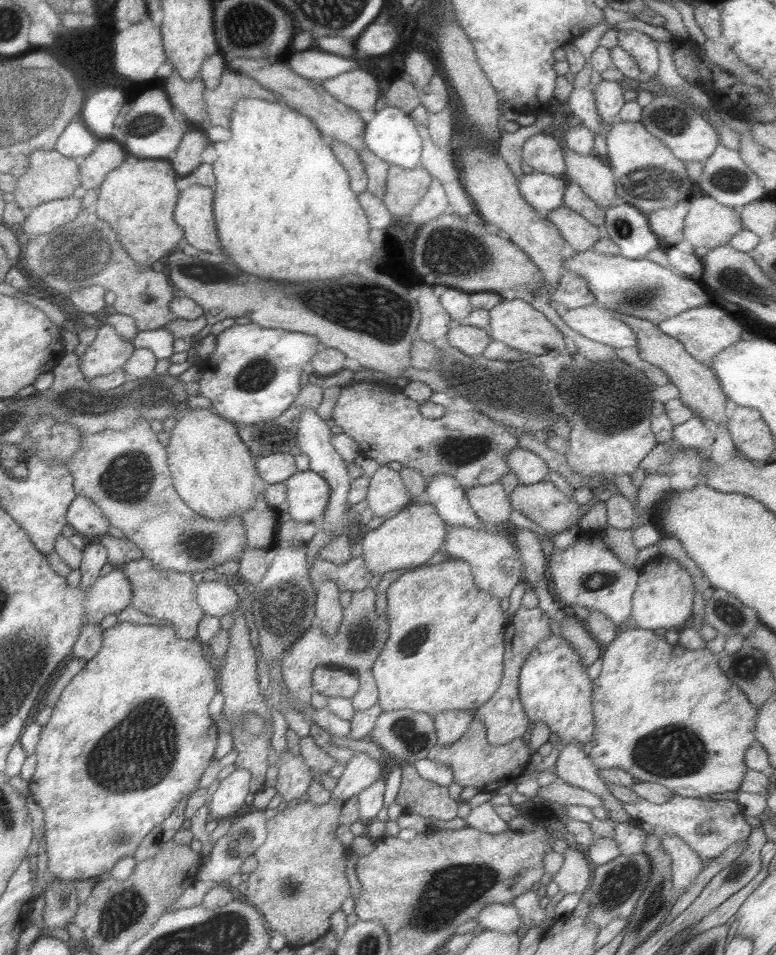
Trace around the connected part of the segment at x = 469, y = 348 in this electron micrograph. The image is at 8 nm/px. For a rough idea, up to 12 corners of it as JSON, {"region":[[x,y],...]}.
{"region":[[475,326],[449,328],[445,342],[465,356],[483,356],[491,336]]}

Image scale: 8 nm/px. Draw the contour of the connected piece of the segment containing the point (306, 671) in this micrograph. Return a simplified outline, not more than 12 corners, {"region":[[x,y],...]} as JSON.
{"region":[[373,588],[353,592],[333,636],[313,628],[287,648],[281,674],[309,708],[313,670],[371,672],[389,636]]}

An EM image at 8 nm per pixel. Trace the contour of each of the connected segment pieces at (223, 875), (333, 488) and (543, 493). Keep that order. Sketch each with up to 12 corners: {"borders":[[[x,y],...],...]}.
{"borders":[[[265,810],[231,824],[197,882],[227,882],[267,838]],[[313,408],[297,420],[297,448],[309,470],[329,484],[319,520],[329,534],[347,534],[353,480],[331,448],[331,430]],[[551,480],[517,486],[511,508],[555,534],[591,510]]]}

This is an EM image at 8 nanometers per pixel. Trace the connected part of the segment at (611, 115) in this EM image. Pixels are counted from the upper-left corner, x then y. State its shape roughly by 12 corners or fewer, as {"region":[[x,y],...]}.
{"region":[[601,80],[591,86],[597,116],[607,130],[625,100],[621,82]]}

